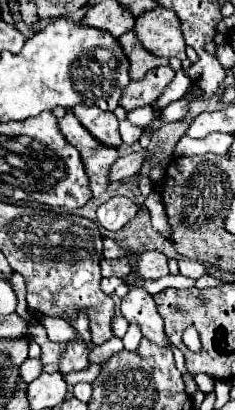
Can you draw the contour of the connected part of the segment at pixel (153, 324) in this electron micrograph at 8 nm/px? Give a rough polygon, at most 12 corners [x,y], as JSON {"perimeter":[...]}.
{"perimeter":[[128,286],[122,316],[138,324],[142,336],[160,348],[172,348],[152,296]]}

